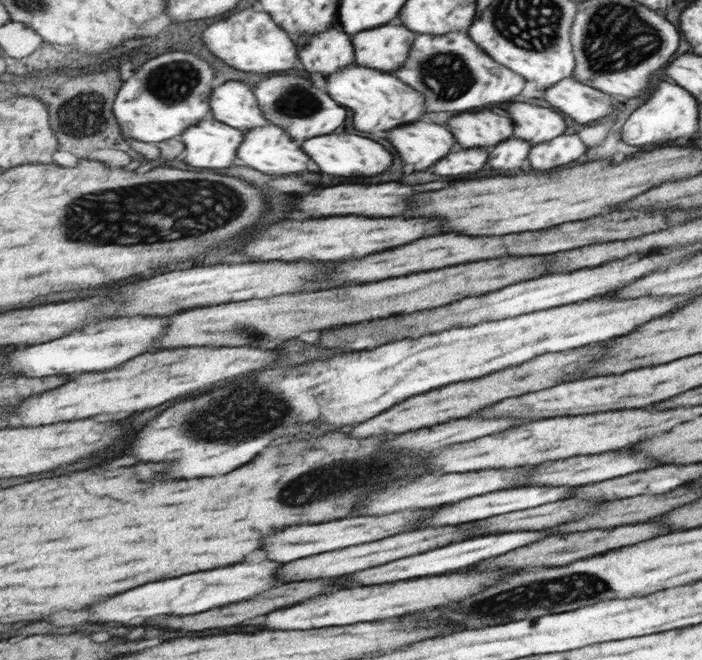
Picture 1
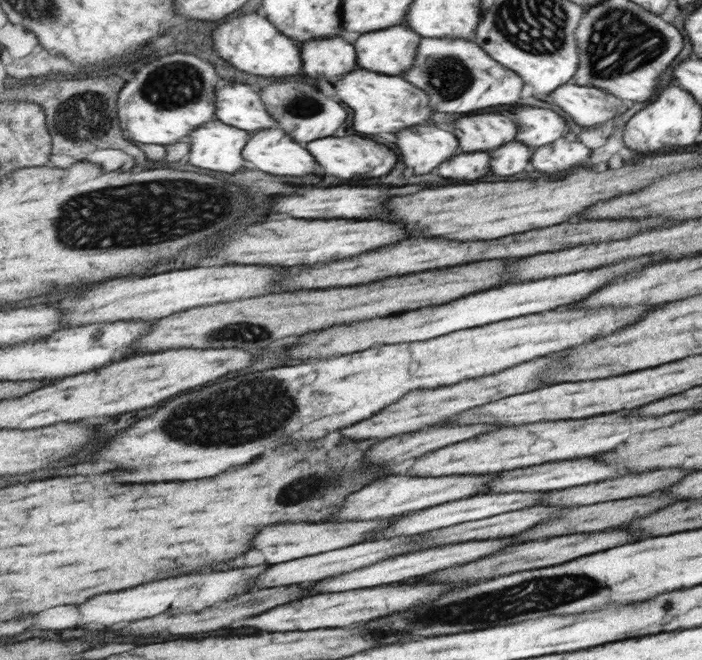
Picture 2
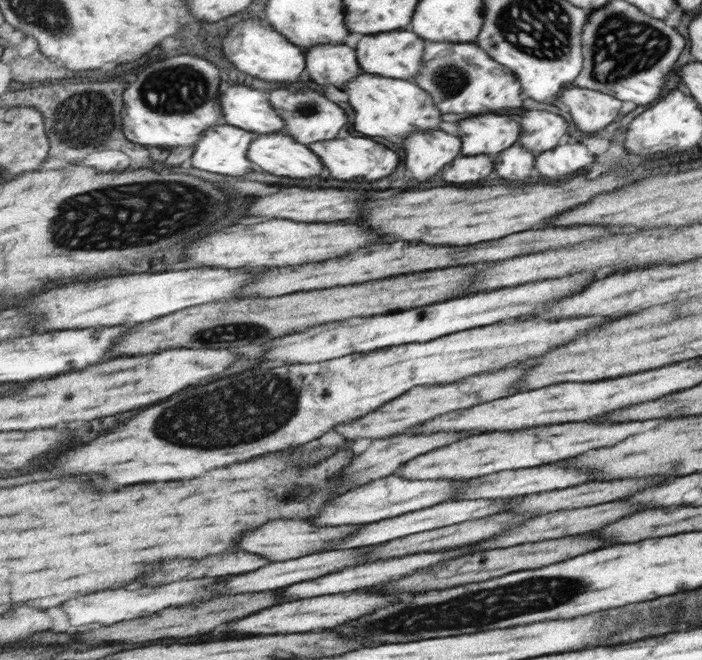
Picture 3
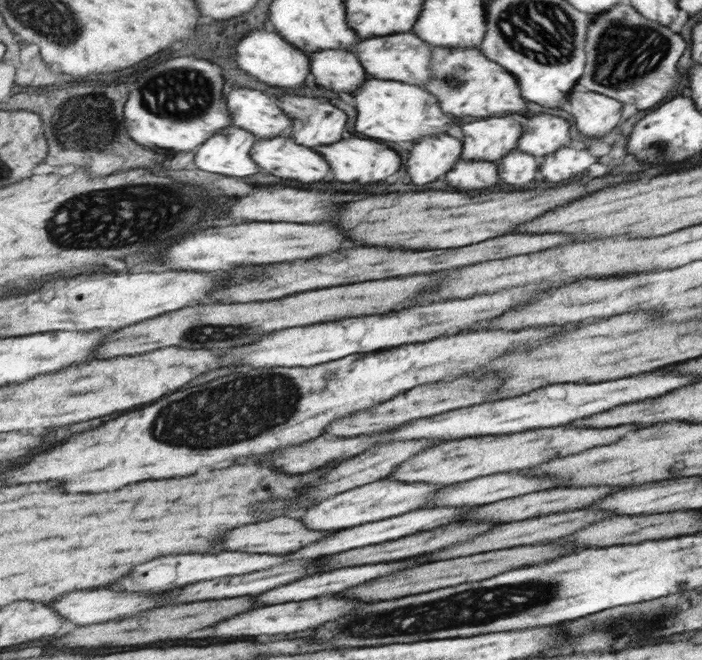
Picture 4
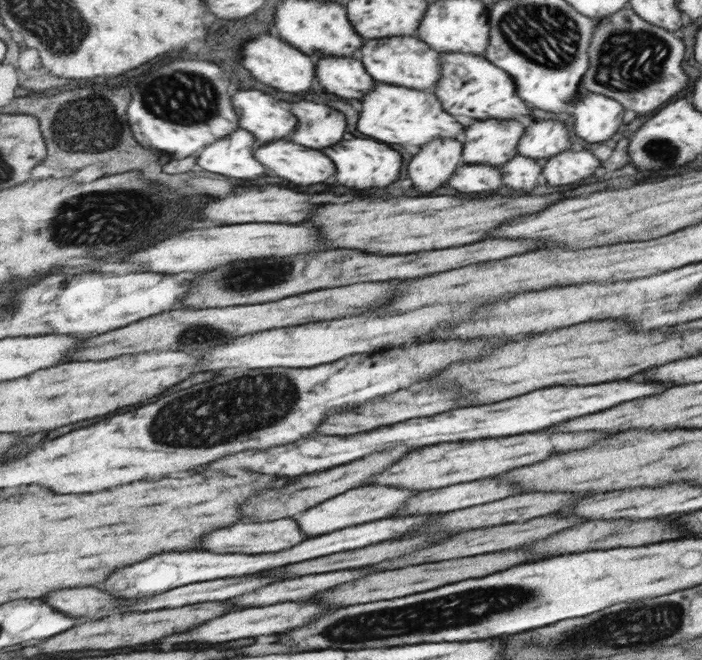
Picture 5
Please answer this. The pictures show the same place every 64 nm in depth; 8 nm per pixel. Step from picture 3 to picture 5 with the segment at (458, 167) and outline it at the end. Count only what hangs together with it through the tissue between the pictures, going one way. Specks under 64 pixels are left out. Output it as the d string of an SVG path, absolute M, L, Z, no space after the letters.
M474 164L474 166L462 166L458 168L458 176L450 180L450 186L464 194L478 194L478 196L490 196L500 188L500 172L488 164Z

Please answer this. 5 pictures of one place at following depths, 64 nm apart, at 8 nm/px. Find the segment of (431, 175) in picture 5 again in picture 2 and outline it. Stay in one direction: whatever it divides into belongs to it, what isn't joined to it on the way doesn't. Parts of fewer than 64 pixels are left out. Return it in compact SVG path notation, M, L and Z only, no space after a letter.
M436 126L405 130L398 132L398 148L404 156L402 160L414 170L416 176L432 172L458 150L458 138L452 132L440 130Z

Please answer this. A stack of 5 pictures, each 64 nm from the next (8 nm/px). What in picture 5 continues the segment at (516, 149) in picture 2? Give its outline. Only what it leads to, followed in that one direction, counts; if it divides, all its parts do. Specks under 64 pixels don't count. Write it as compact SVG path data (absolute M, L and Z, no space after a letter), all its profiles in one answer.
M516 156L502 166L502 176L506 176L506 186L522 192L532 192L538 186L538 176L542 166L534 158Z

